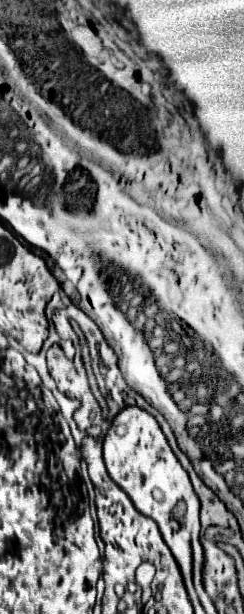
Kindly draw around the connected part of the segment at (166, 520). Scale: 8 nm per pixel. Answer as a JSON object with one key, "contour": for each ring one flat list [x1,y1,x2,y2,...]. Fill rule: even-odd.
{"contour":[[128,405,122,409,108,433,102,439,104,463,108,475,114,483,128,493,136,509,150,519,154,519,160,527,164,541,168,543,172,555,176,557,182,575,186,581,192,579,192,547,188,545,188,517,186,517,186,499,192,495,188,473,182,469,180,461,172,453,158,421,144,409,136,405]]}

